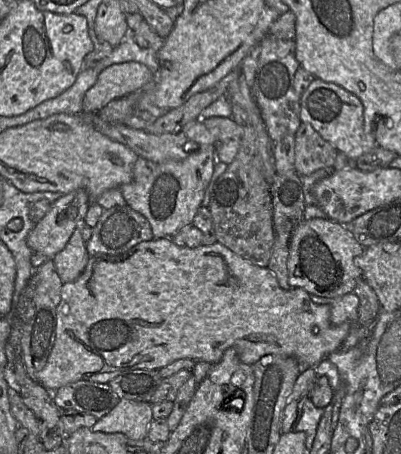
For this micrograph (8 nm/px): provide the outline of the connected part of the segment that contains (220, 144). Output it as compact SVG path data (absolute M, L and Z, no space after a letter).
M213 116L201 119L217 140L216 161L231 163L240 148L242 130L231 117Z

